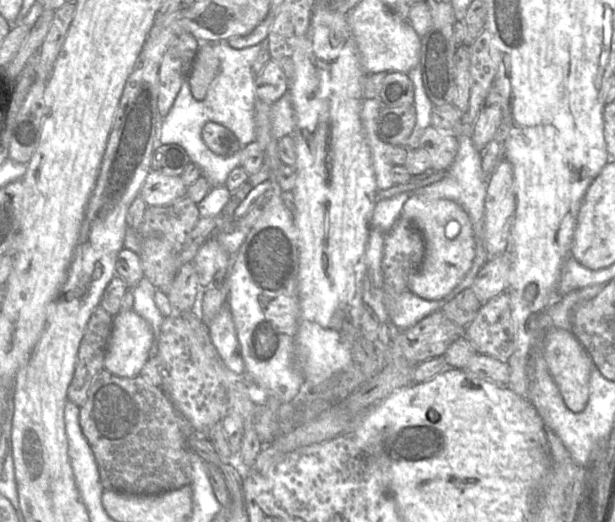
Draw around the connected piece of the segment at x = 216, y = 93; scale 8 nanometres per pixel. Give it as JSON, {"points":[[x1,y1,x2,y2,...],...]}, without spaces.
{"points":[[266,41,244,49,234,49,226,42,213,43,216,56,220,61,220,71,211,83,206,98,197,101,190,90,188,80,185,80,169,113,162,119,160,142,163,145,177,144,185,149,191,162,197,164,202,175,212,186,206,197,197,204,200,217,219,217,229,202,232,193,224,186,229,173,240,167,240,153,230,156,220,156,212,152,204,143,201,133,208,122,221,124,231,130,242,146,255,141,255,76,252,64,258,54,267,49]]}

